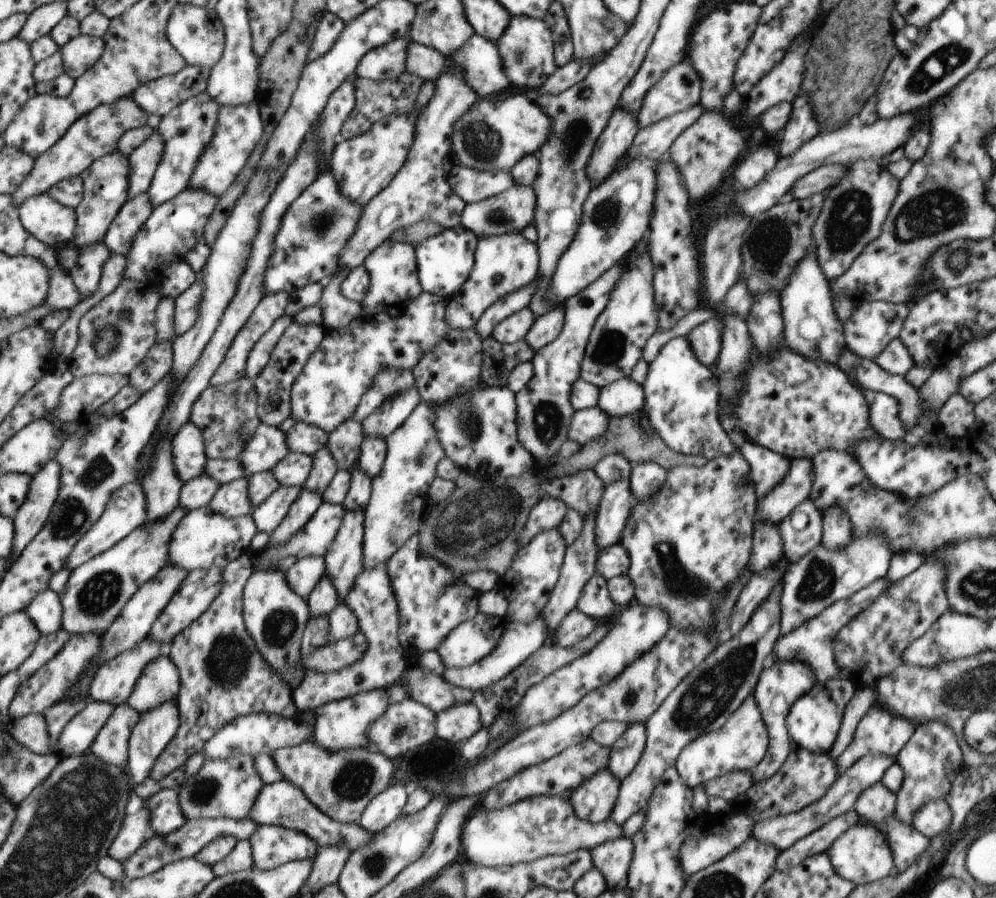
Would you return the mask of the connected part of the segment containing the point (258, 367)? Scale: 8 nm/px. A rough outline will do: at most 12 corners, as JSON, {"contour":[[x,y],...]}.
{"contour":[[283,315],[256,342],[246,378],[265,369],[276,343],[294,318]]}

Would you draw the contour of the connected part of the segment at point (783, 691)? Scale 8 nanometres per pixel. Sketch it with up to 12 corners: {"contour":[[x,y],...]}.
{"contour":[[800,659],[770,662],[753,694],[769,732],[751,772],[768,781],[794,745],[786,717],[818,680]]}

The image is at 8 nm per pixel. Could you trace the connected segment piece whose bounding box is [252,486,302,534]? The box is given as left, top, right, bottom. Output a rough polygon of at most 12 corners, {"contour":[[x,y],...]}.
{"contour":[[279,486],[254,508],[257,530],[271,534],[301,487]]}

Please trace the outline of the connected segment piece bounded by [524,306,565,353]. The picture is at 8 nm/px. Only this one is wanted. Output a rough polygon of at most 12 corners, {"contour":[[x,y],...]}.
{"contour":[[563,306],[536,317],[524,338],[536,353],[560,334]]}

